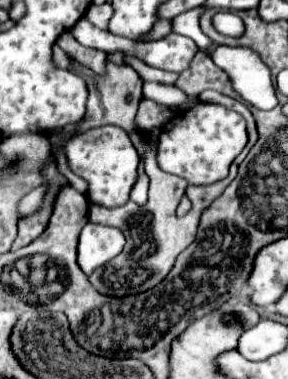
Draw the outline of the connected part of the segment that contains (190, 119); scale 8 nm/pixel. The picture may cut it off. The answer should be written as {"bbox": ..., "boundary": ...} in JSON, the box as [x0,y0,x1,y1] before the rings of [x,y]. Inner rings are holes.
{"bbox":[159,102,245,184],"boundary":[[[197,102],[193,108],[163,126],[159,142],[159,166],[165,172],[185,178],[189,184],[213,184],[227,178],[231,162],[241,154],[245,144],[245,120],[237,112],[219,104]]]}

